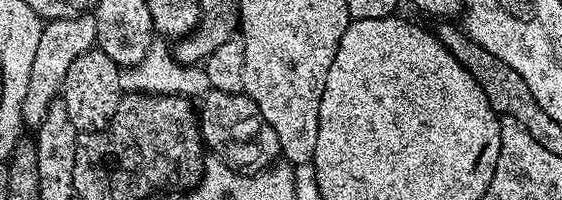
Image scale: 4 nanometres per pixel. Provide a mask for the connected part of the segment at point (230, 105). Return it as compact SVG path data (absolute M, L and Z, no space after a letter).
M206 91L199 100L199 123L206 149L235 172L253 175L262 168L270 167L281 156L275 130L271 130L271 126L258 116L255 102L244 91Z

